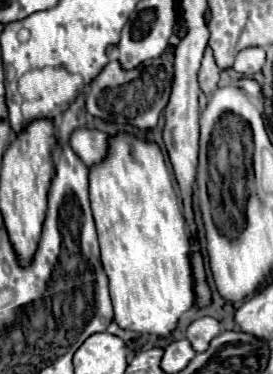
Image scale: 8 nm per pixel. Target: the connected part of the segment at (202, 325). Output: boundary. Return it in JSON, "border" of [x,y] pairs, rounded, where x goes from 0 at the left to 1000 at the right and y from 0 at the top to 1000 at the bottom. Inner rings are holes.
{"border":[[[744,845],[714,861],[692,866],[685,877],[685,909],[700,914],[700,925],[714,930],[714,941],[736,941],[736,936],[758,936],[766,914],[810,888],[802,877],[802,861],[773,845]]]}

